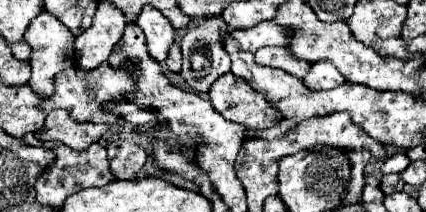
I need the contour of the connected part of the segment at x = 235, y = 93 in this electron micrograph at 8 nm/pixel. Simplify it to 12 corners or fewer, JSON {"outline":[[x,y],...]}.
{"outline":[[233,73],[209,97],[227,121],[267,129],[281,113]]}

